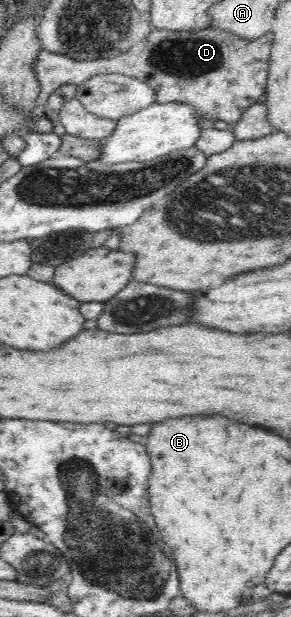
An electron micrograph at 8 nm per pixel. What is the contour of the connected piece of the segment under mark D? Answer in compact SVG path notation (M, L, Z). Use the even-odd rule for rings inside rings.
M211 27L202 30L158 30L152 28L143 41L137 42L126 52L115 58L99 59L94 61L78 61L69 58L62 53L52 53L43 50L38 54L34 63L34 73L40 82L40 94L35 101L32 110L32 124L30 130L36 133L51 133L53 128L51 122L45 116L45 107L49 96L64 84L80 85L98 75L122 74L137 80L147 82L155 91L155 103L187 103L194 107L200 116L211 121L224 121L230 127L236 125L247 108L258 103L258 98L265 93L268 72L270 69L270 53L273 34L267 32L264 36L254 40L238 38L222 30L214 30Z

